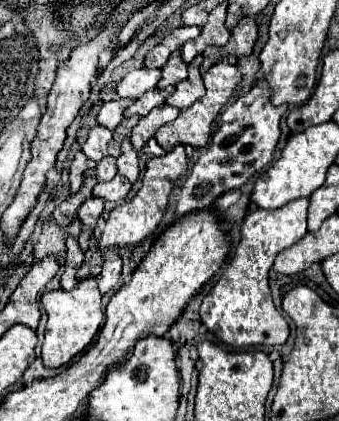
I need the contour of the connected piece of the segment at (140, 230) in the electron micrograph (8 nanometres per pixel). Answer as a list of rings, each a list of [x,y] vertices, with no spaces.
[[[177,145],[173,151],[169,151],[163,157],[153,157],[147,161],[147,169],[143,175],[143,185],[137,191],[137,195],[131,201],[125,201],[121,205],[117,205],[111,213],[109,219],[105,223],[105,231],[101,235],[99,245],[101,247],[123,247],[123,245],[137,245],[141,243],[145,237],[149,237],[161,223],[167,203],[169,203],[169,195],[173,191],[173,187],[177,185],[179,177],[187,173],[187,155],[185,149],[181,145]]]

